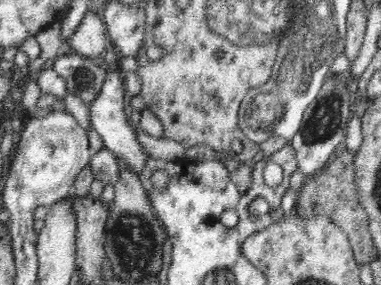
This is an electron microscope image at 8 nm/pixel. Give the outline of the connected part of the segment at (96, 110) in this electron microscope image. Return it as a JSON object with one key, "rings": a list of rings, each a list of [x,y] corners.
{"rings":[[[110,68],[104,77],[102,89],[98,91],[98,97],[94,97],[94,101],[88,105],[88,115],[90,115],[90,124],[100,134],[104,147],[112,150],[123,161],[127,171],[139,175],[150,157],[138,142],[136,128],[130,126],[128,122],[128,98],[121,72],[118,69]]]}

